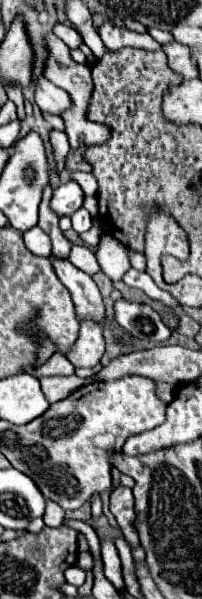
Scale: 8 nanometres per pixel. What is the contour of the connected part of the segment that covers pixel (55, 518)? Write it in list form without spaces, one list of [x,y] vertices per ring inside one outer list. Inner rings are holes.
[[[46,500],[46,512],[44,512],[42,520],[46,526],[60,526],[64,520],[64,510],[56,502]]]

